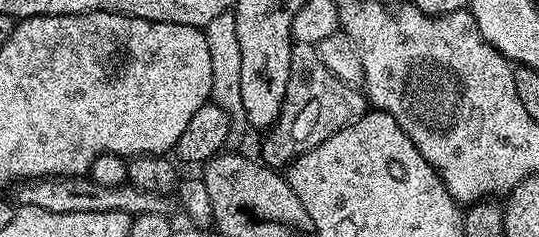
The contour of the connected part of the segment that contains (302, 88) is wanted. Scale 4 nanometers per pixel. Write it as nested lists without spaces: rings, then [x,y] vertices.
[[[293,42],[286,93],[280,116],[265,134],[269,135],[264,139],[263,162],[275,169],[291,164],[298,156],[334,137],[334,133],[338,133],[346,125],[361,119],[369,107],[363,90],[338,81],[338,77],[334,77],[334,73],[330,73],[330,69],[322,65],[322,57],[318,57],[316,44]]]

